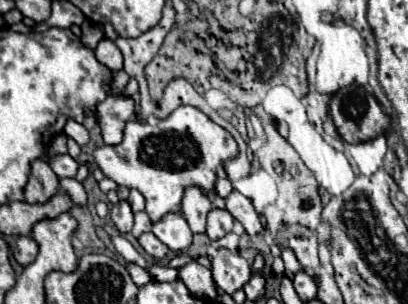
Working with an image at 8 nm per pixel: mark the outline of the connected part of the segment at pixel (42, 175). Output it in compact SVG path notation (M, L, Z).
M34 160L32 162L32 174L24 188L24 198L28 204L44 204L52 196L56 196L60 188L58 176L52 172L50 164L46 160Z

